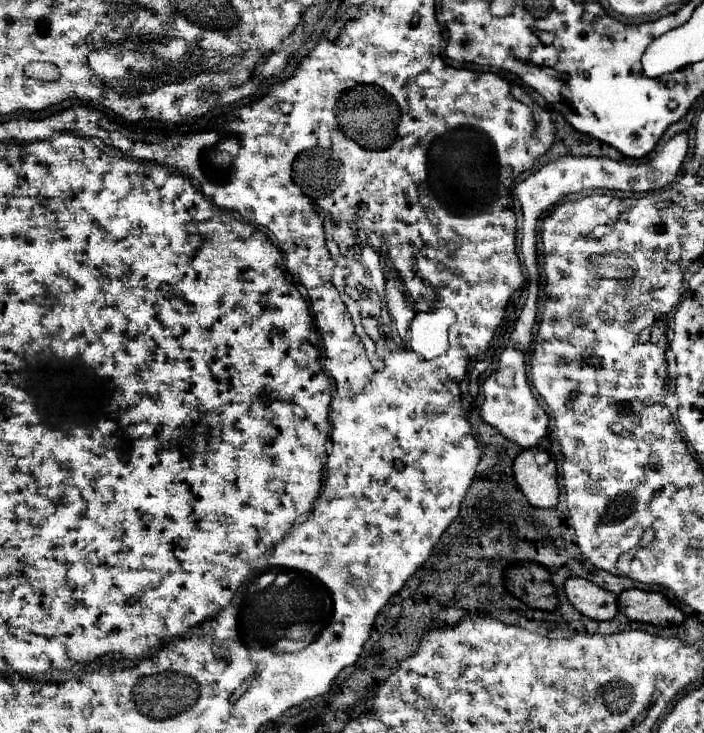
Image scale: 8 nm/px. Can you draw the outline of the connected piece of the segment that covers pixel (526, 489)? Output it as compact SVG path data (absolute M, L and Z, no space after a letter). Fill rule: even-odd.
M528 448L518 454L518 458L514 460L514 478L522 494L534 508L554 508L558 504L558 494L560 494L558 480L556 480L556 462L550 460L546 466L538 466L534 456L536 456L536 448Z

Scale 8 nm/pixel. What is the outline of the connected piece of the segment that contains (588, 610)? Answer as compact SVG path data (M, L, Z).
M568 578L564 584L564 594L580 614L592 620L612 620L618 612L616 594L602 590L590 580Z

